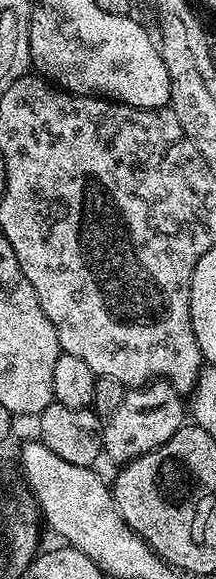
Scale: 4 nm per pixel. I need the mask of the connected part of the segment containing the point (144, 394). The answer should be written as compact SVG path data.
M152 381L128 390L117 413L106 416L103 424L103 455L111 458L115 465L122 465L165 445L165 441L169 441L177 429L185 426L183 403L184 396L166 381Z

